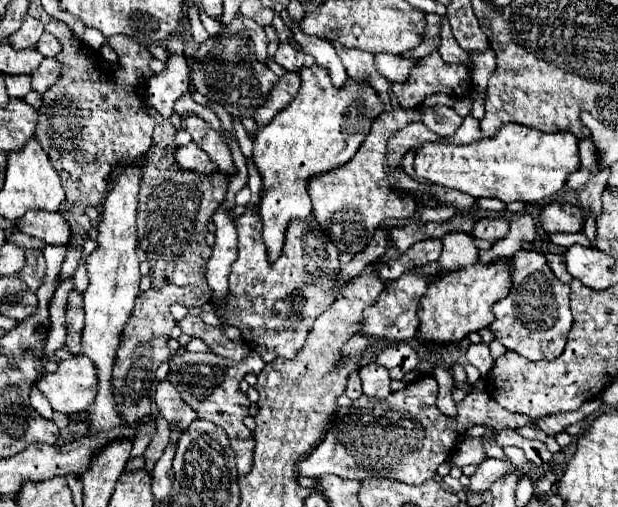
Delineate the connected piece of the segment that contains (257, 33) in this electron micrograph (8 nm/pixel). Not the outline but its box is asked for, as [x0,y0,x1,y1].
[239,16,267,64]

